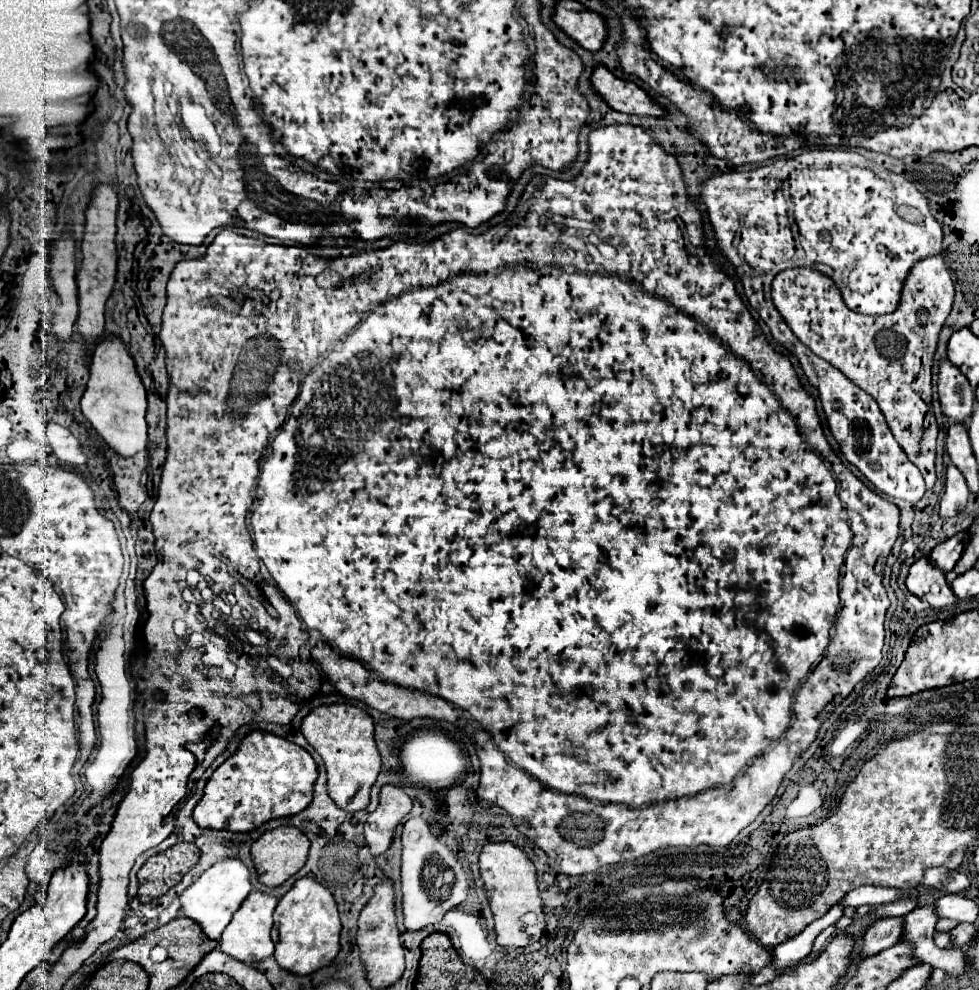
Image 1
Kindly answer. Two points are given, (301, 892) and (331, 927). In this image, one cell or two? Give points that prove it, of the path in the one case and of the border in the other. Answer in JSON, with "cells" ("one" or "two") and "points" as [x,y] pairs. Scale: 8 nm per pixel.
{"cells":"one","points":[[312,888],[327,923]]}

